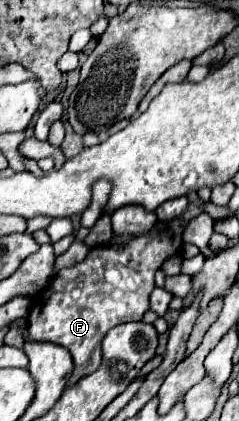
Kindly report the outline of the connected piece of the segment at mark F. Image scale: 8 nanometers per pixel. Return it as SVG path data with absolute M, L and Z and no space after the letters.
M204 201L188 203L188 209L178 219L156 223L150 231L126 237L114 236L110 248L97 246L90 249L84 263L56 273L56 279L46 291L46 299L40 309L40 301L28 315L28 333L34 341L50 341L66 347L74 357L74 377L68 385L74 385L84 375L94 373L102 361L102 339L106 333L122 323L140 321L148 307L148 297L154 289L154 273L162 263L182 251L182 233L186 225L204 213Z

